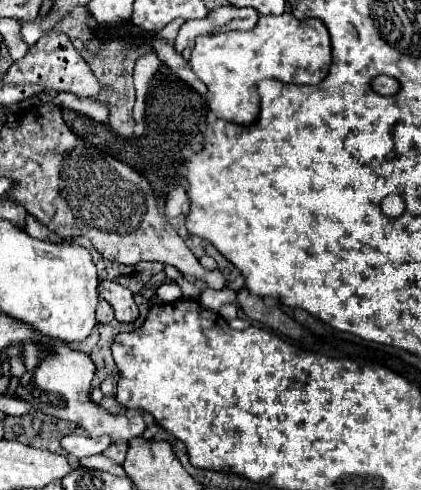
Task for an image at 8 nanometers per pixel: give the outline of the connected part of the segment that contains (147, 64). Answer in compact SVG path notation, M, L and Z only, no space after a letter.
M145 54L135 64L135 90L137 90L137 102L133 108L133 120L135 122L143 122L149 84L153 80L157 68L159 68L159 58L155 54Z

